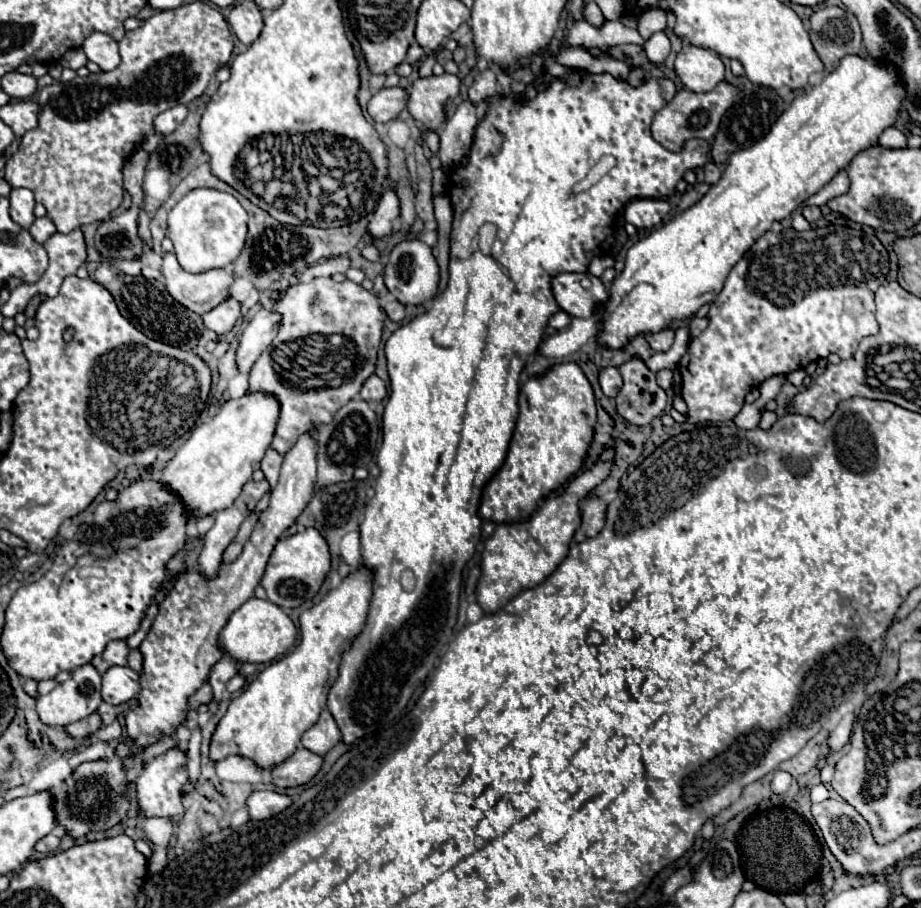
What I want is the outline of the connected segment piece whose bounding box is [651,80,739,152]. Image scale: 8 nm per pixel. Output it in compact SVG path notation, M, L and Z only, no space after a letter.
M719 82L715 86L715 90L711 92L703 92L703 94L695 94L691 90L679 90L675 94L675 98L663 106L655 118L653 118L653 124L651 124L651 134L653 138L665 146L667 150L679 150L683 146L685 140L691 140L691 138L705 138L705 140L711 140L719 128L719 122L723 118L723 112L727 108L733 106L735 102L735 96L737 96L737 88L729 82Z

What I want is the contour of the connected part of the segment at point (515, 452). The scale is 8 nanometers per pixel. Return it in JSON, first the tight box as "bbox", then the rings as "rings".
{"bbox":[479,362,597,522],"rings":[[[575,362],[555,364],[545,374],[531,376],[521,388],[519,418],[505,464],[485,484],[479,514],[495,522],[525,520],[539,498],[557,490],[581,468],[597,422],[595,408],[593,388]]]}

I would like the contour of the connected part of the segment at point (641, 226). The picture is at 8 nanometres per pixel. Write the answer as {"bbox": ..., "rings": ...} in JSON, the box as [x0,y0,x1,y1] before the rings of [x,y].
{"bbox":[625,200,671,230],"rings":[[[633,200],[625,208],[625,220],[637,230],[647,230],[663,222],[671,206],[665,200]]]}

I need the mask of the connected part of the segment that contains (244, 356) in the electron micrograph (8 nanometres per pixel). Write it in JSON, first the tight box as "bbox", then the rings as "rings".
{"bbox":[237,308,279,374],"rings":[[[261,308],[253,316],[253,320],[243,330],[237,346],[237,368],[241,374],[249,374],[257,358],[277,336],[277,330],[279,330],[279,314]]]}

